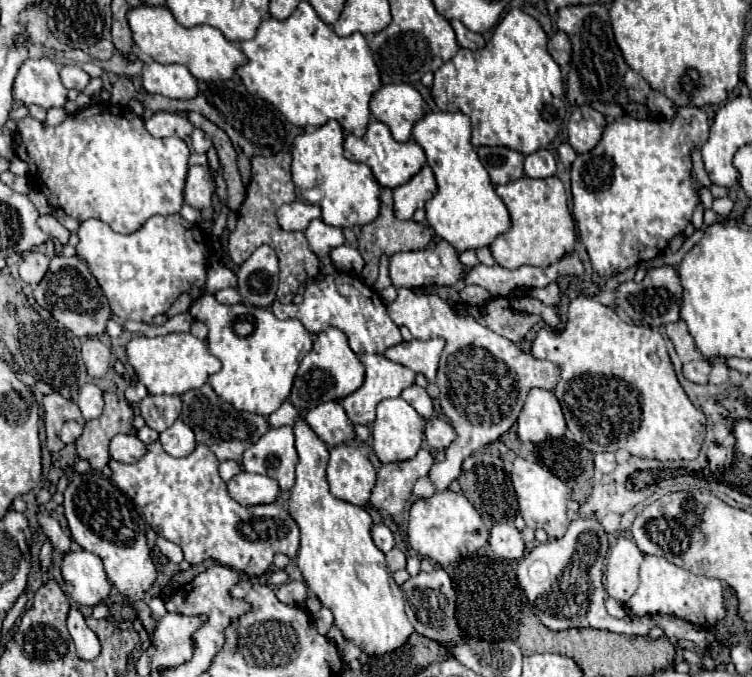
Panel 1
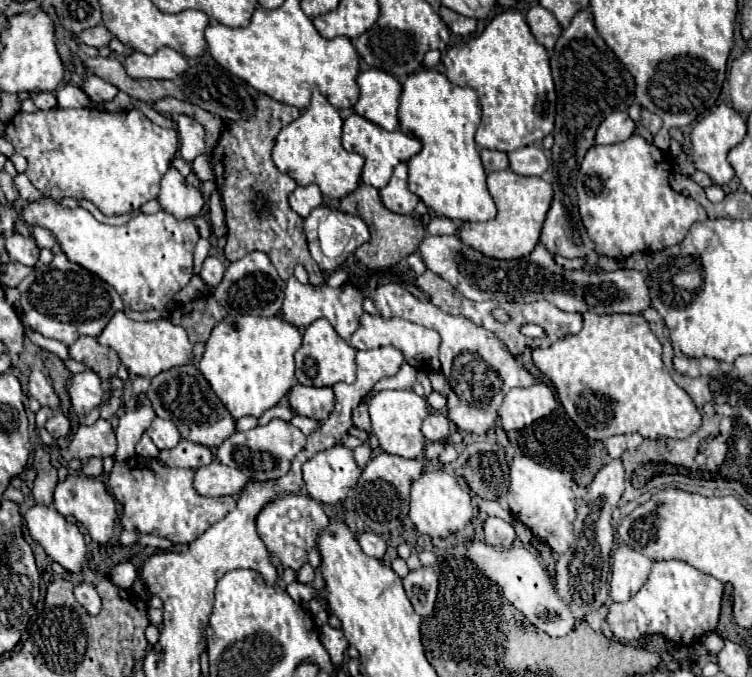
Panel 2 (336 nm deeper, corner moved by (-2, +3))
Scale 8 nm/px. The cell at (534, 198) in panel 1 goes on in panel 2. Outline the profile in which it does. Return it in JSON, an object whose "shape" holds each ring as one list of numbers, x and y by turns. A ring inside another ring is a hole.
{"shape":[[500,170,488,174,488,190,498,206,496,218,488,222,456,222,460,240,484,256,498,260,528,256,540,240,542,222,552,202,552,186,536,176,518,176,510,170]]}

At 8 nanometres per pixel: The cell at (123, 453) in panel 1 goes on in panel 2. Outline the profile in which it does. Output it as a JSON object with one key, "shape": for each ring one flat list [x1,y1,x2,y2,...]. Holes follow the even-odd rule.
{"shape":[[98,420,94,426,80,426,72,442,60,450,64,460,86,460,90,456,106,458,116,452,116,436,106,420]]}

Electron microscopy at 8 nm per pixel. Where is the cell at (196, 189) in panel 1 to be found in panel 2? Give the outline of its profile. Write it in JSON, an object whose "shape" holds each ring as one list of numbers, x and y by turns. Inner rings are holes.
{"shape":[[170,166,160,182,158,204,164,212,176,216,178,220,186,220,200,214,204,198,198,188,186,184,184,176]]}

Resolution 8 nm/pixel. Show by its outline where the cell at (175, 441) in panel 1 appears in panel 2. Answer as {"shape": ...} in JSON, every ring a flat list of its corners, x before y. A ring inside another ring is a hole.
{"shape":[[156,418,150,424,150,428,146,430,146,434,152,438,152,442,156,444,156,448,160,448,160,450,174,448,180,442,178,428,170,420,162,420,162,418]]}

